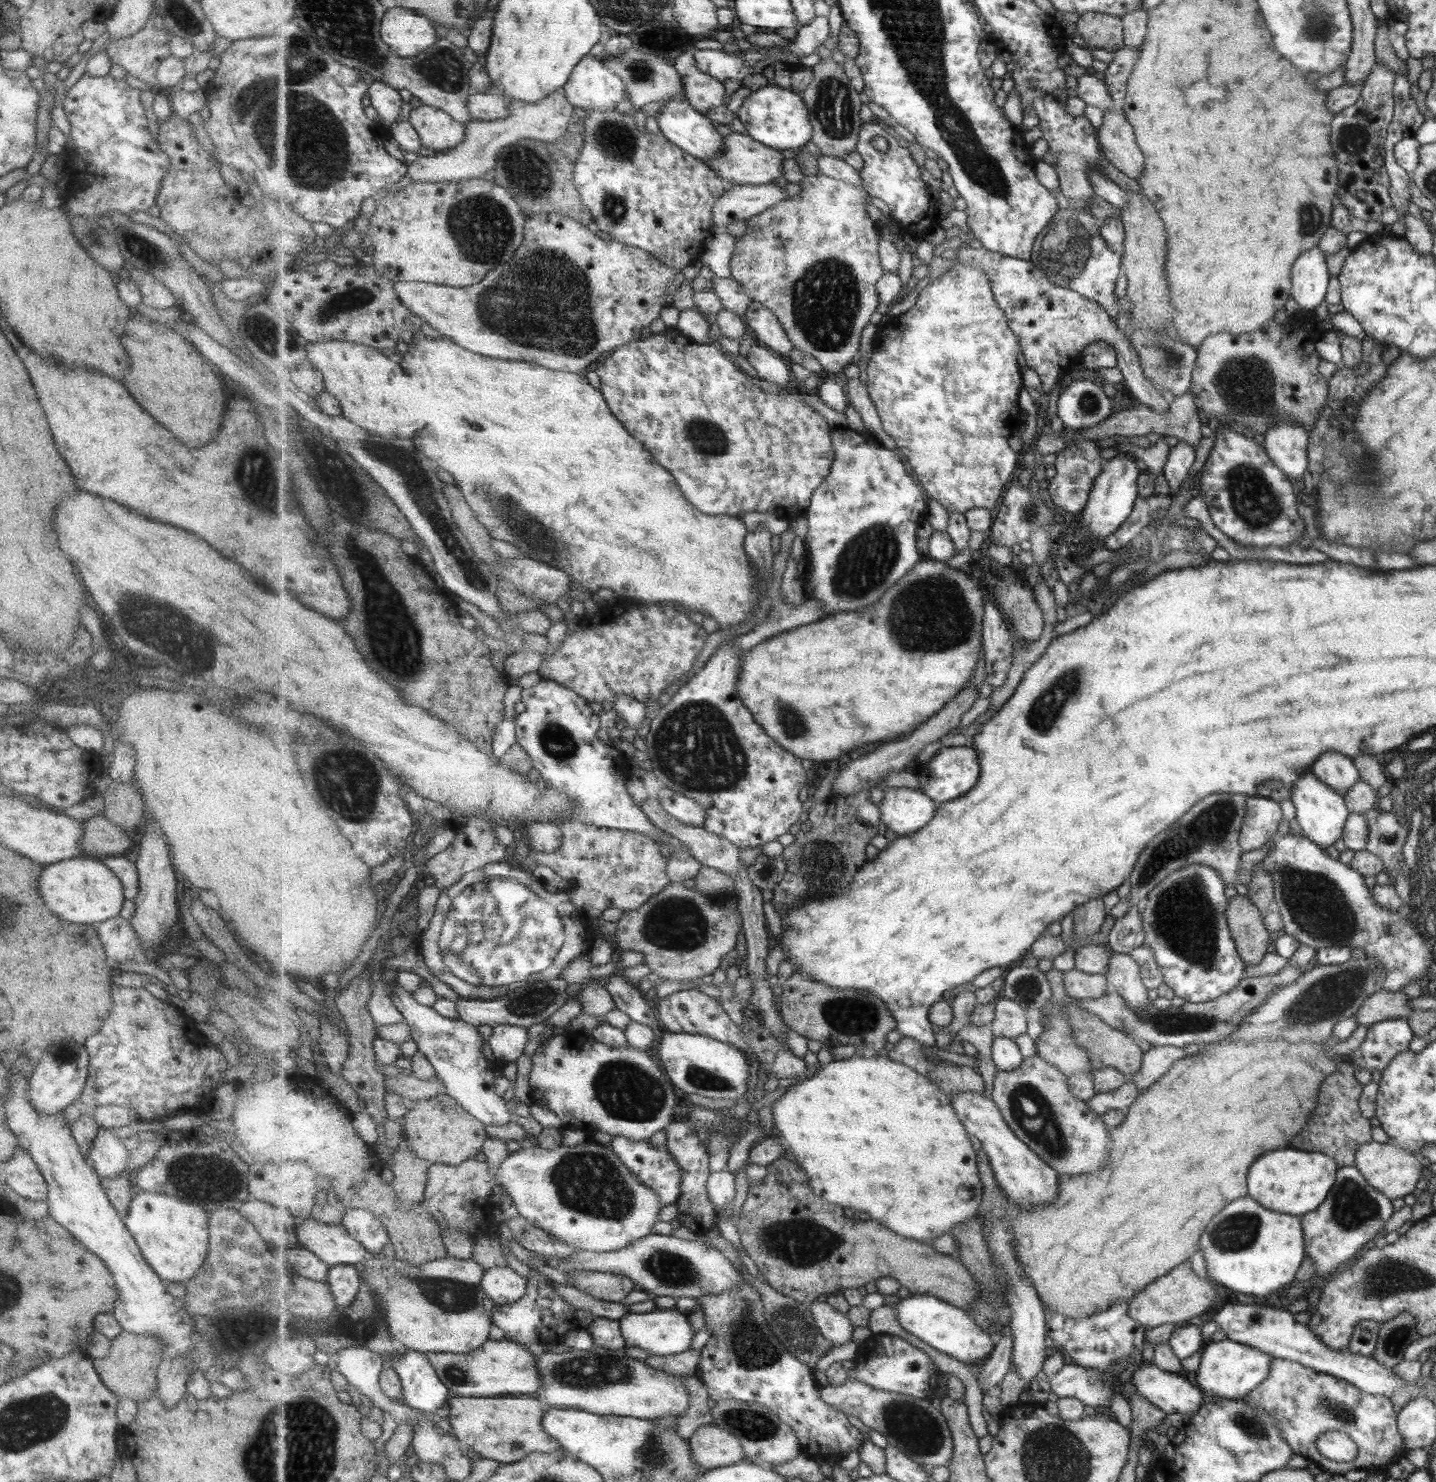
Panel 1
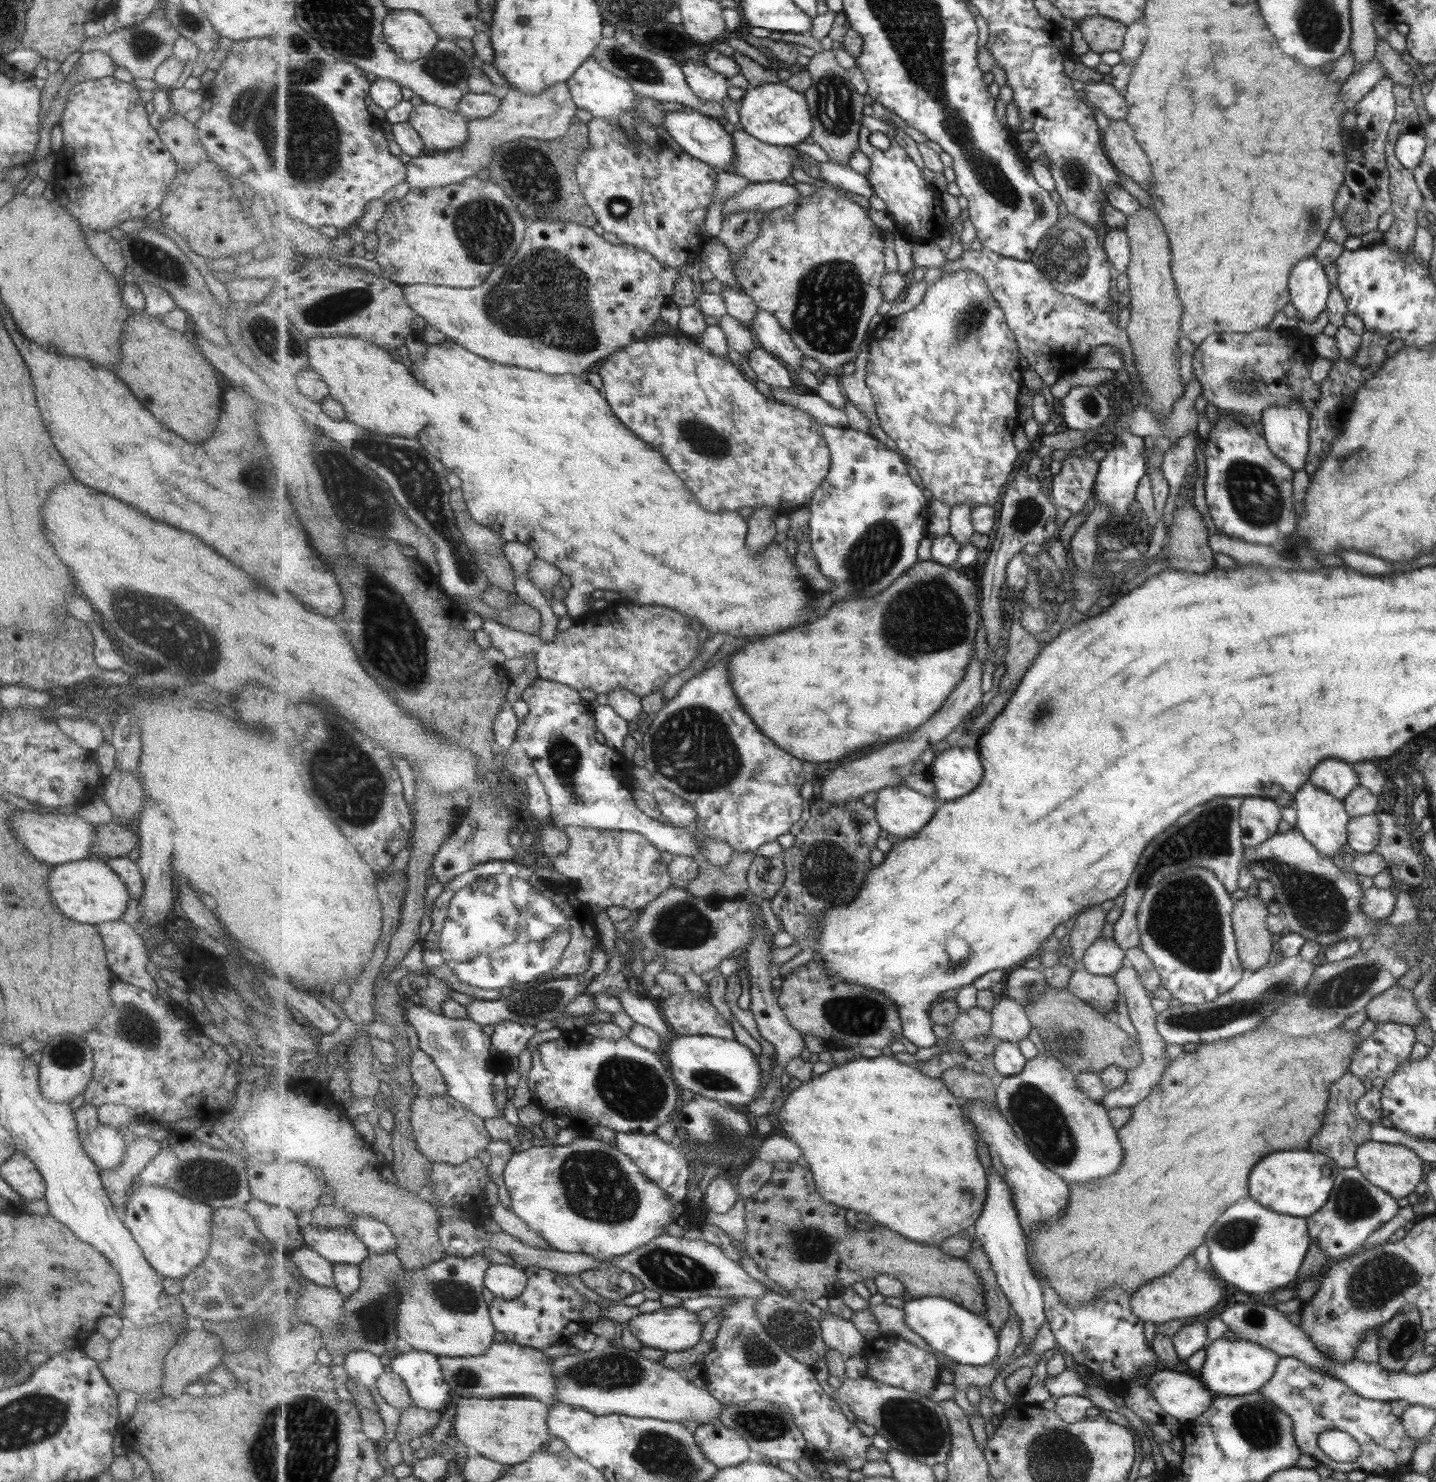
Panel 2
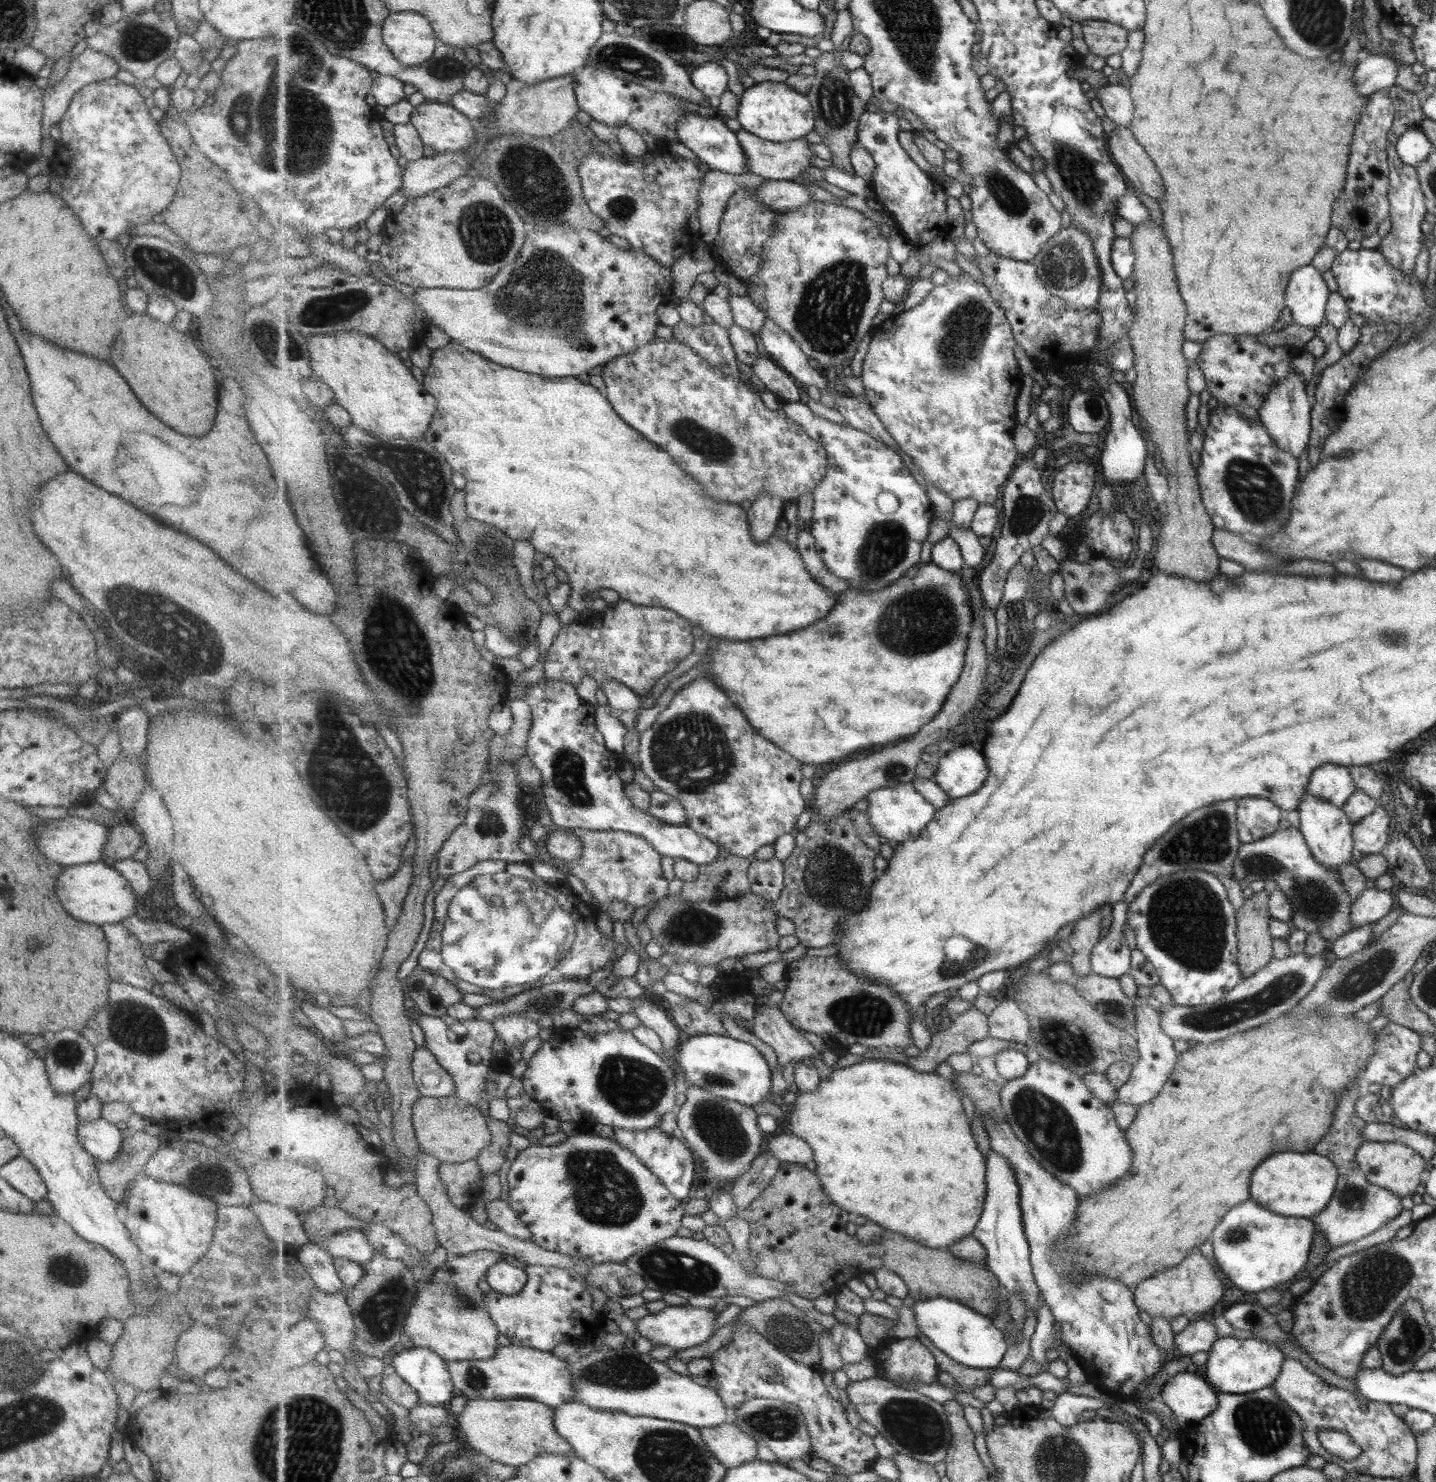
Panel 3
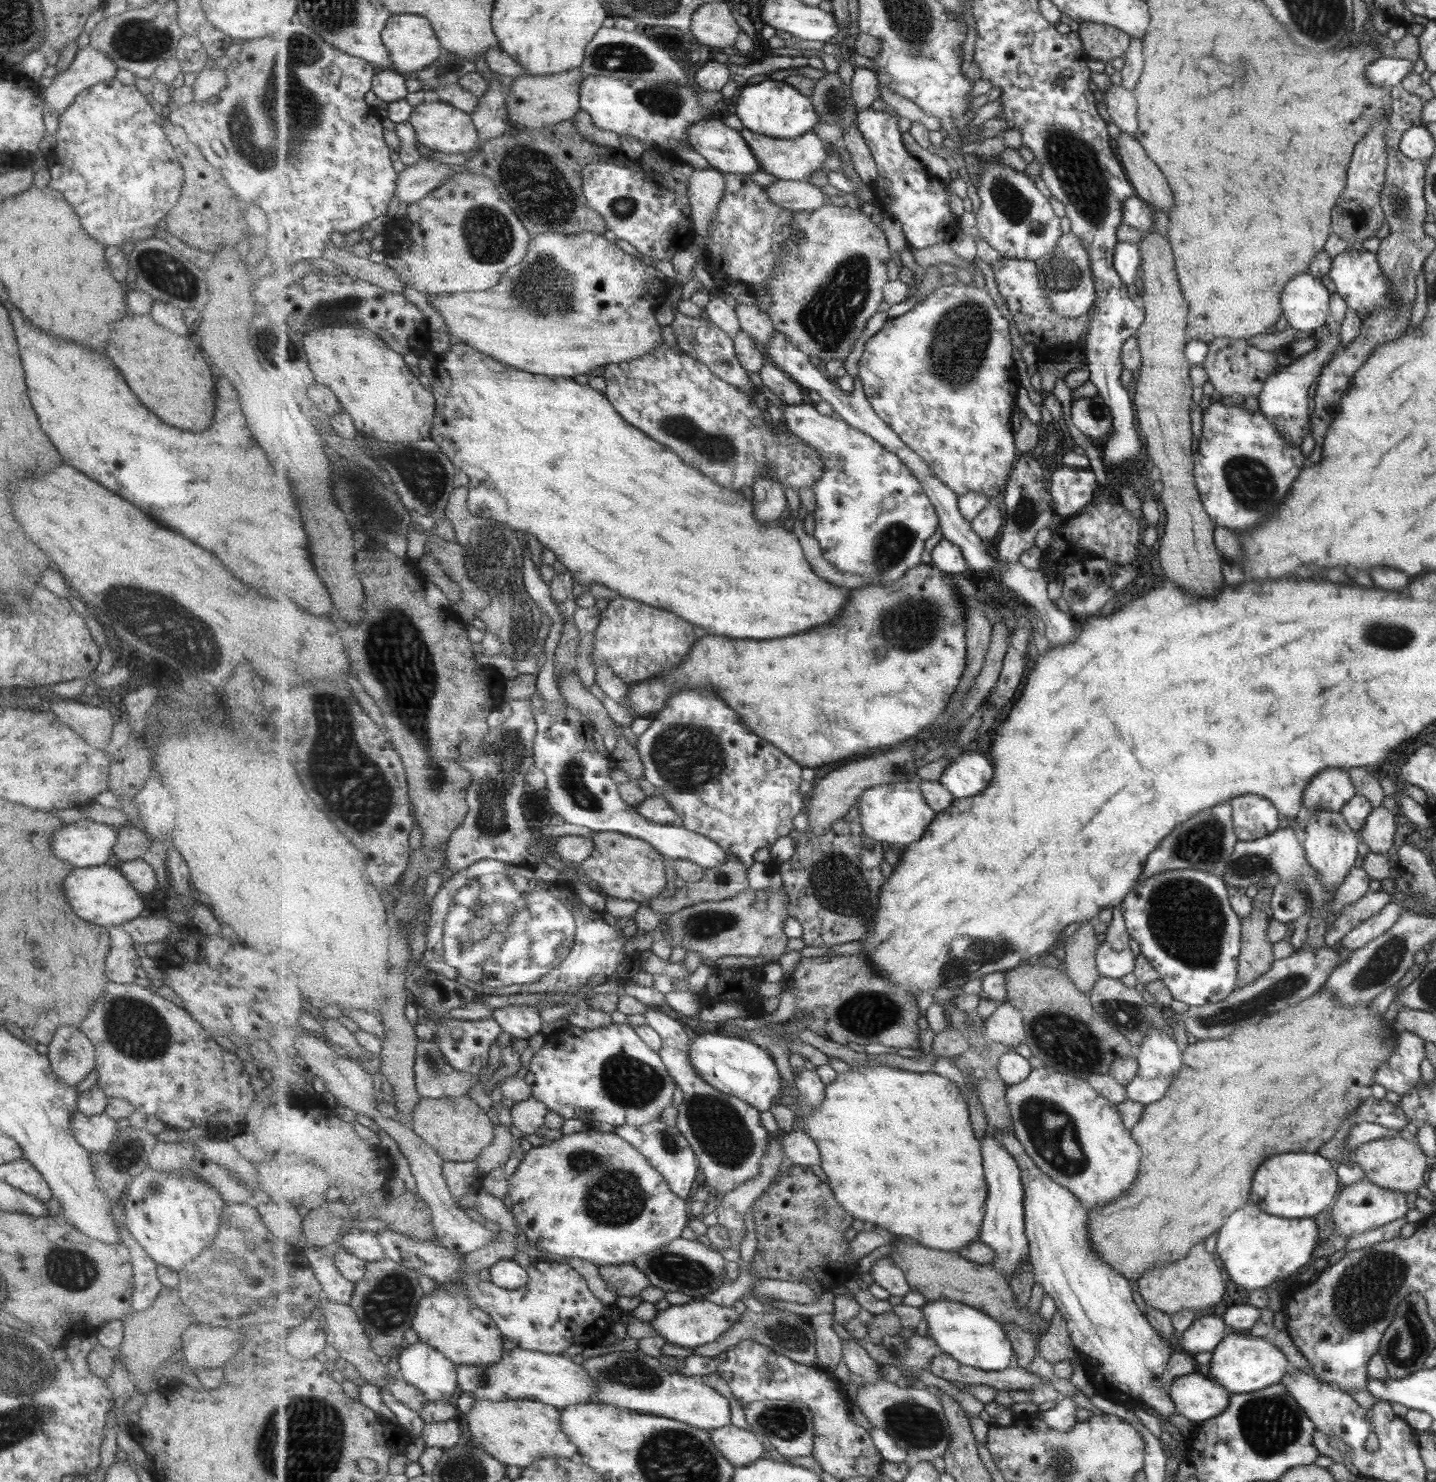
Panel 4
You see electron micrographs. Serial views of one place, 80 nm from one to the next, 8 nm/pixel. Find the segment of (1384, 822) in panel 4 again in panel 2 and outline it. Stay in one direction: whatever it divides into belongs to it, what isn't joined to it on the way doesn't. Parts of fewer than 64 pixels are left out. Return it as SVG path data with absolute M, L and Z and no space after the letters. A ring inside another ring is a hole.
M1375 814L1351 818L1347 825L1347 844L1356 853L1373 851L1378 841L1379 828Z

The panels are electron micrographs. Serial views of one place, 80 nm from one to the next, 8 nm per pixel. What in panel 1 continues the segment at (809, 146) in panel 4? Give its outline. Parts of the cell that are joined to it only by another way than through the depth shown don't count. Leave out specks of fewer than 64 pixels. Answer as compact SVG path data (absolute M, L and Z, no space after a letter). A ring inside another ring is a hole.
M732 132L724 138L724 151L719 156L707 159L705 164L709 165L709 168L712 168L721 178L728 180L731 186L744 184L759 186L784 176L783 161L781 150L771 148L748 134Z

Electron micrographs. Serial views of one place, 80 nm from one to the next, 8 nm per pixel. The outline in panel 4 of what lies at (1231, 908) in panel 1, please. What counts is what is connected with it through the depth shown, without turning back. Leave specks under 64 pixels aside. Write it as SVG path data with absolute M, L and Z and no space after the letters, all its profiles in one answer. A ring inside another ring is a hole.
M1264 886L1251 898L1248 916L1240 918L1240 959L1237 960L1236 988L1252 983L1274 961L1272 942L1266 935L1272 889Z

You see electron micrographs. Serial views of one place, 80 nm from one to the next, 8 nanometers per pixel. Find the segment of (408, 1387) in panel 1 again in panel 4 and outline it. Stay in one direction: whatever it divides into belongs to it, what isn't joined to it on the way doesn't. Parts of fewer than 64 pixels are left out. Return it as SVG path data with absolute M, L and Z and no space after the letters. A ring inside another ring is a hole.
M417 1341L402 1349L398 1357L400 1377L408 1380L409 1384L421 1389L427 1401L451 1400L457 1392L458 1376L457 1364L453 1364L443 1352Z

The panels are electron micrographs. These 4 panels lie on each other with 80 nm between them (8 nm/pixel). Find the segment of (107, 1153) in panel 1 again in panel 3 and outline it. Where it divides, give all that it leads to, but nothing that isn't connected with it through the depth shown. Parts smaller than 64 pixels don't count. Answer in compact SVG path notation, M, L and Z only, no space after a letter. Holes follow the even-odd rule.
M99 1117L87 1124L79 1122L76 1137L95 1162L107 1163L115 1159L125 1134L114 1124Z

